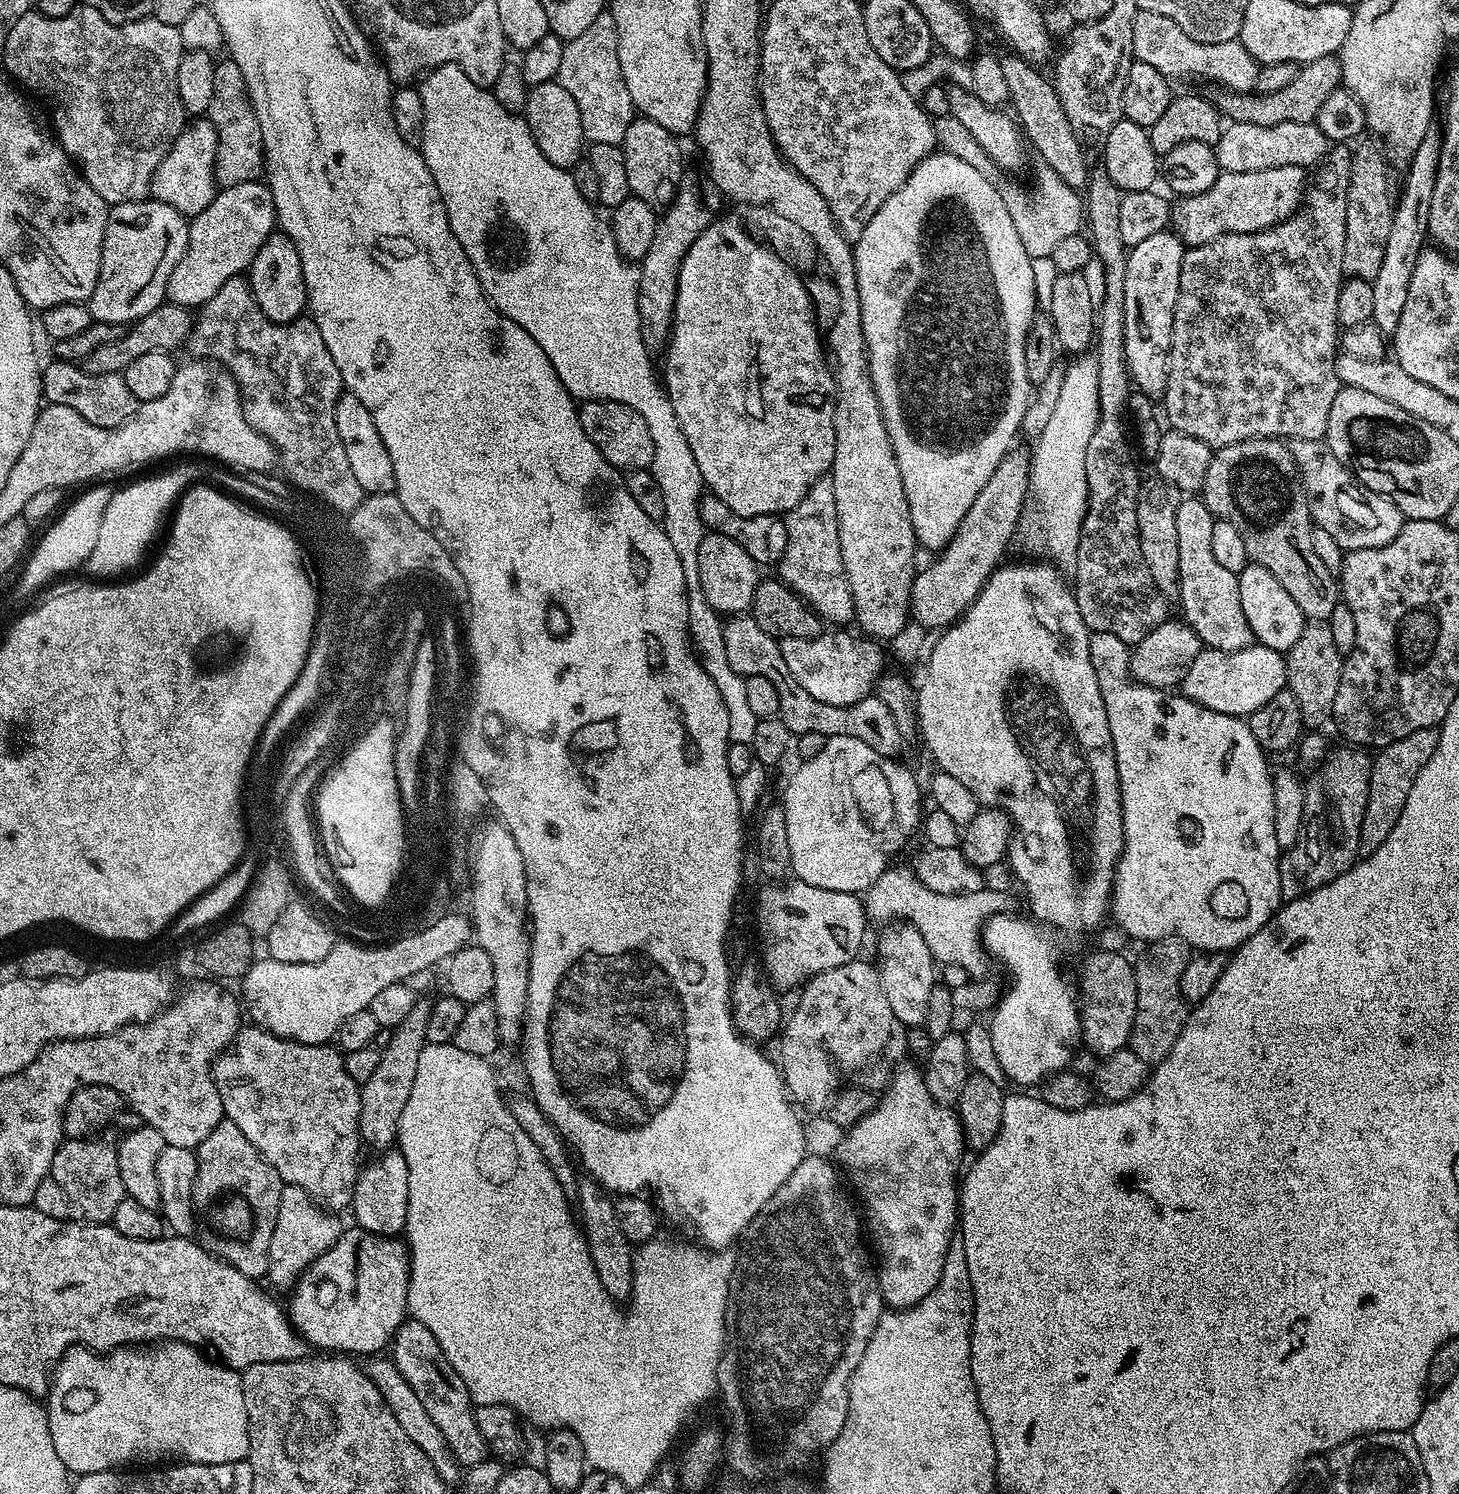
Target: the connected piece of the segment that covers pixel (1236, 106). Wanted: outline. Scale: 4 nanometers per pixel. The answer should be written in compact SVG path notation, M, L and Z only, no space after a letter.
M1327 56L1303 65L1288 86L1273 93L1260 93L1255 90L1229 92L1227 88L1216 86L1211 89L1213 92L1210 93L1210 99L1221 117L1227 118L1234 124L1254 126L1278 126L1278 122L1310 124L1315 121L1322 102L1326 102L1327 96L1334 94L1334 90L1341 87L1341 84L1340 61L1336 56Z

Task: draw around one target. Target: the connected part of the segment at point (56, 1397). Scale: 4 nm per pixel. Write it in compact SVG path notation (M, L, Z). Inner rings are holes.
M168 1340L168 1341L167 1341L167 1342L156 1342L156 1343L153 1343L153 1344L152 1344L152 1345L151 1345L151 1346L120 1346L120 1347L117 1347L117 1348L116 1348L116 1349L115 1349L115 1350L108 1350L108 1351L116 1351L116 1352L108 1352L108 1353L106 1353L106 1354L105 1354L105 1356L99 1356L99 1354L98 1354L98 1353L96 1353L96 1352L99 1352L99 1351L96 1351L96 1350L93 1350L93 1349L92 1349L92 1348L91 1348L91 1347L88 1347L88 1346L73 1346L73 1347L71 1347L71 1348L69 1348L69 1349L68 1349L68 1351L67 1351L67 1352L65 1352L65 1353L64 1353L64 1357L62 1357L62 1359L60 1359L60 1360L58 1360L58 1361L56 1361L56 1363L55 1363L55 1365L54 1365L54 1371L53 1371L53 1373L52 1373L52 1375L51 1375L51 1377L50 1377L50 1383L49 1383L49 1386L48 1386L48 1394L47 1394L47 1397L46 1397L46 1411L47 1411L47 1414L48 1414L48 1425L49 1425L49 1426L50 1426L50 1434L51 1434L51 1435L52 1435L52 1441L53 1441L53 1442L54 1442L54 1450L58 1450L58 1458L62 1458L62 1462L63 1462L63 1463L64 1463L64 1465L66 1465L66 1467L67 1467L67 1468L68 1468L68 1471L69 1471L69 1473L72 1473L72 1474L83 1474L83 1473L85 1473L85 1472L110 1472L110 1471L113 1471L113 1470L120 1470L120 1469L123 1469L123 1468L124 1468L124 1467L125 1467L125 1466L136 1466L136 1465L139 1465L139 1464L136 1464L136 1463L138 1463L138 1462L139 1462L139 1460L160 1460L160 1461L156 1461L156 1462L183 1462L183 1463L186 1463L186 1464L221 1464L221 1463L222 1463L222 1462L238 1462L238 1461L239 1461L239 1460L247 1460L247 1458L248 1458L248 1415L247 1415L247 1414L246 1414L246 1398L245 1398L245 1397L244 1397L244 1391L243 1391L243 1390L242 1390L242 1382L241 1382L241 1381L240 1381L240 1377L241 1377L241 1373L240 1373L240 1372L239 1372L239 1371L237 1371L237 1369L235 1369L235 1368L229 1368L229 1367L227 1367L227 1366L225 1366L225 1365L224 1365L224 1364L223 1364L223 1363L220 1363L220 1362L217 1362L217 1364L215 1364L215 1362L214 1362L214 1361L212 1361L212 1360L207 1360L207 1358L206 1358L206 1357L204 1357L204 1356L203 1356L203 1354L202 1354L202 1353L200 1353L200 1352L203 1352L203 1351L201 1351L201 1349L200 1349L200 1348L199 1348L199 1347L197 1347L197 1345L195 1345L195 1344L185 1344L185 1343L184 1343L184 1341L183 1341L183 1340Z

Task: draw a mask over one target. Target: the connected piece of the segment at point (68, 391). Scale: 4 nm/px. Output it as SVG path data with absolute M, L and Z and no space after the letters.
M49 359L42 368L40 387L42 396L48 404L70 406L86 422L103 428L118 428L125 424L136 413L138 402L134 394L130 394L130 386L126 386L123 374L90 374L79 363L71 360Z

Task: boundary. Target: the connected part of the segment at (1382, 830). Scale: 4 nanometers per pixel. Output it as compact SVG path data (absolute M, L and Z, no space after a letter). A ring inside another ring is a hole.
M1436 728L1414 730L1412 734L1406 734L1390 742L1372 756L1370 790L1360 827L1358 852L1361 857L1370 855L1374 850L1378 850L1378 846L1382 846L1382 842L1386 842L1386 834L1394 830L1394 822L1398 822L1402 814L1402 806L1406 806L1406 798L1410 794L1410 786L1414 786L1414 778L1418 778L1422 766L1430 762L1439 741L1440 734Z

